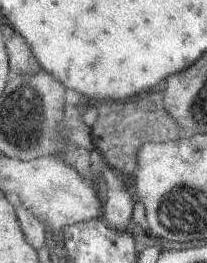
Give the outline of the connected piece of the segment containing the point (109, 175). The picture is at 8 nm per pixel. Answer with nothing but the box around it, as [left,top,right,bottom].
[100,167,133,231]

